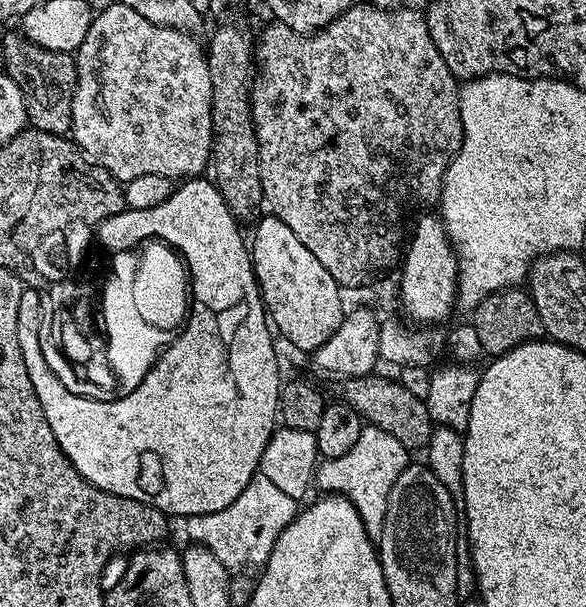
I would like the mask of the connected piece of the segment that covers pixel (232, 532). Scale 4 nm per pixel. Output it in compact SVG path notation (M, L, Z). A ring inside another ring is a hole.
M256 472L247 486L245 495L240 496L233 506L218 510L217 513L201 514L190 516L187 520L188 537L207 547L210 553L223 565L229 569L239 568L245 556L248 555L251 545L255 539L245 533L245 513L247 513L247 523L253 527L256 524L263 524L273 518L278 517L282 526L287 526L292 522L299 511L298 500L289 497L277 489L269 477ZM245 512L245 513L244 513Z

